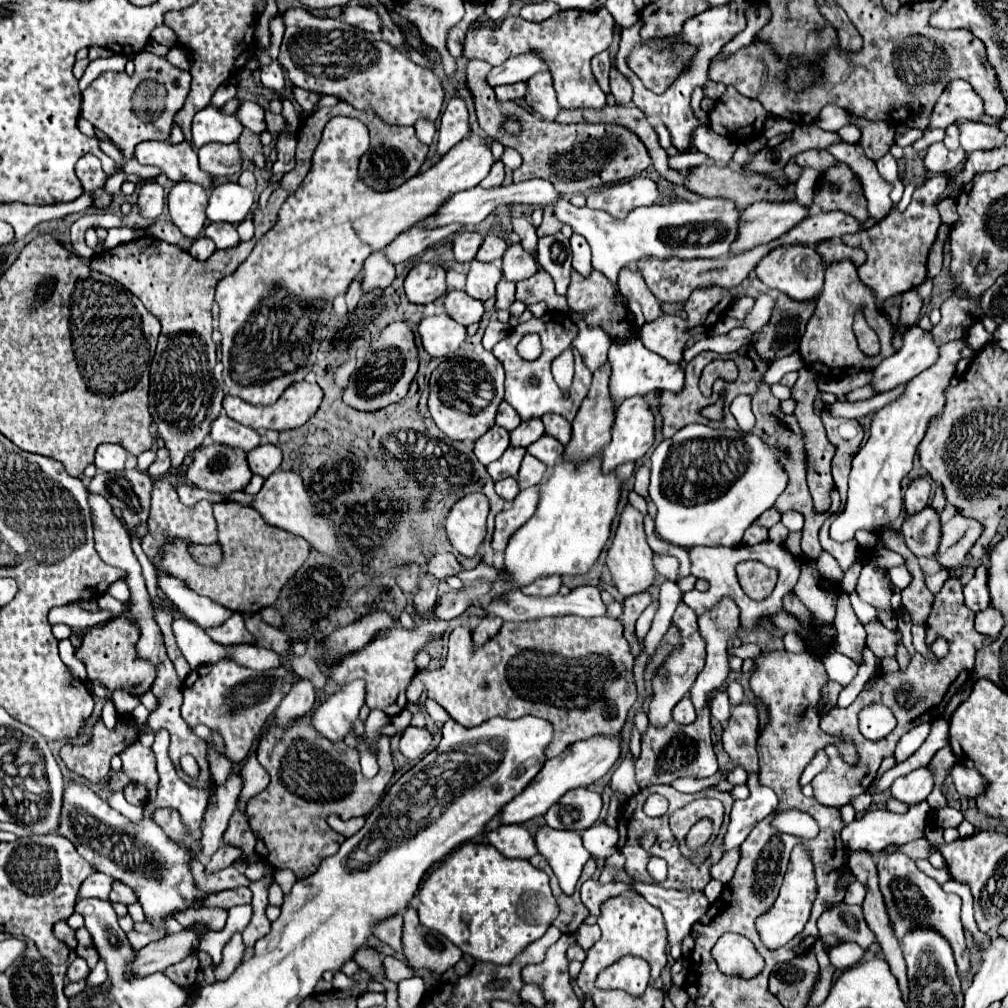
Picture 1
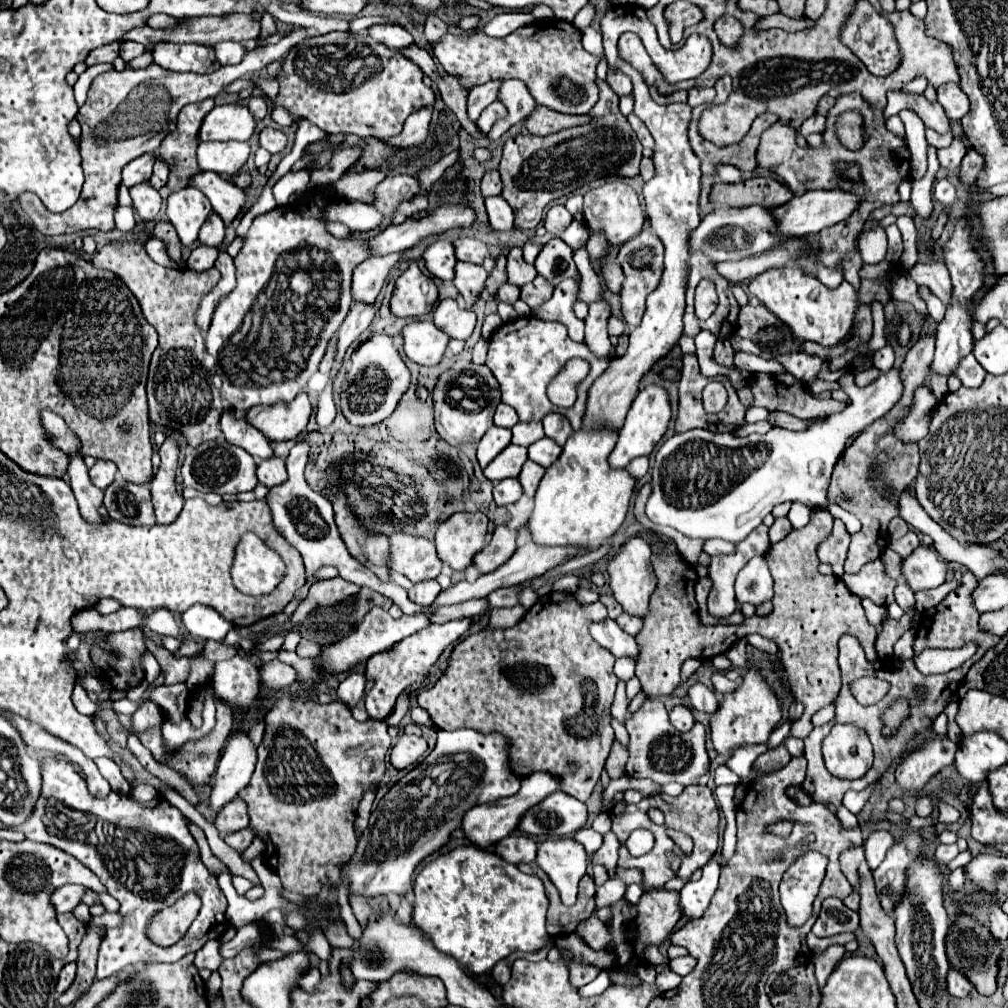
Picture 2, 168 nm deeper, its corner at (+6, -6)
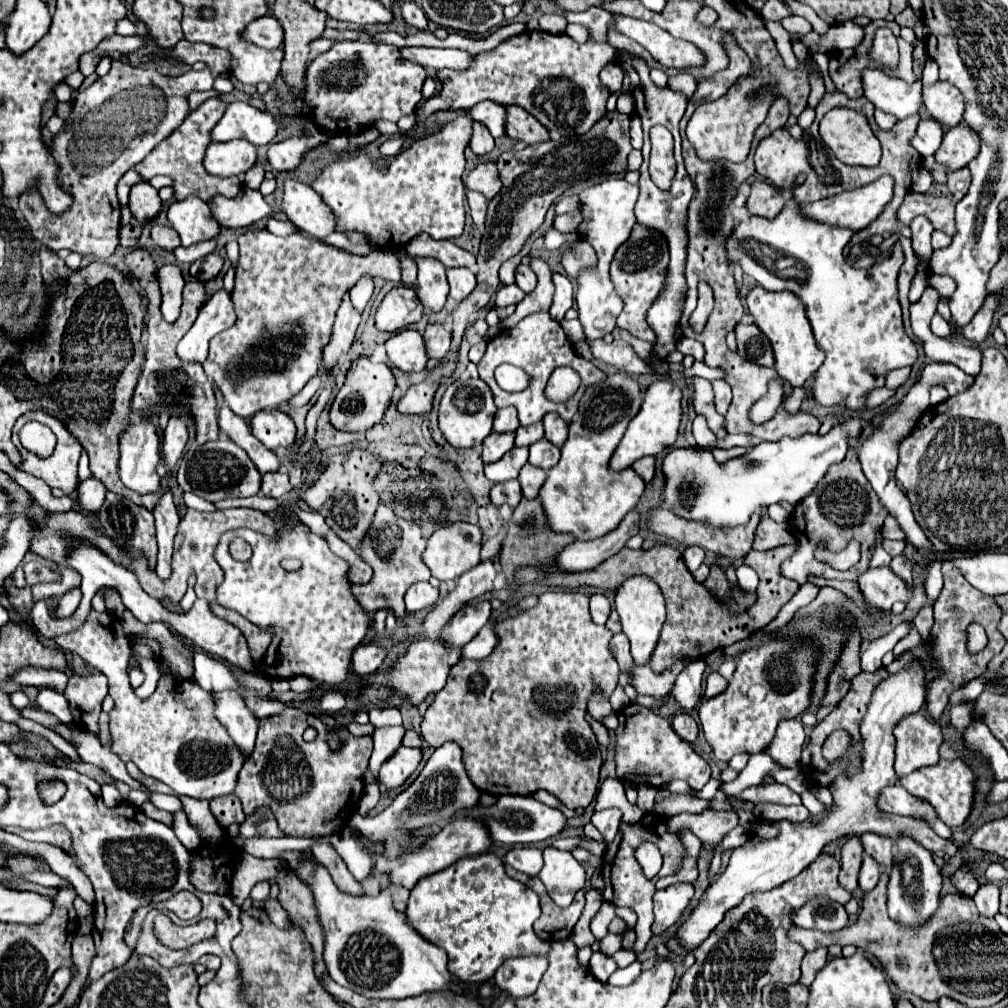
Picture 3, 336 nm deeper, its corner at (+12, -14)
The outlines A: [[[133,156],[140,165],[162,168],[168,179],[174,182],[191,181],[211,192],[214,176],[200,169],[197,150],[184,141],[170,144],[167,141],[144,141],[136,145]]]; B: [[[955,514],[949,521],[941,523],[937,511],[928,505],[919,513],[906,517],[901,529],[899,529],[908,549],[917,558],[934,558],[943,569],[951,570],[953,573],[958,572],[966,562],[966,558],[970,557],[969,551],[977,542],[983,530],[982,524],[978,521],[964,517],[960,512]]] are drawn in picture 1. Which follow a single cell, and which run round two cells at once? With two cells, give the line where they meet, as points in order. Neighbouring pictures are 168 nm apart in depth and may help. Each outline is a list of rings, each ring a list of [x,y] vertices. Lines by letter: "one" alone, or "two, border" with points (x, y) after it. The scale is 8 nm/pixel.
A: one
B: two, border (941, 523), (939, 526), (939, 541), (933, 555), (934, 557)

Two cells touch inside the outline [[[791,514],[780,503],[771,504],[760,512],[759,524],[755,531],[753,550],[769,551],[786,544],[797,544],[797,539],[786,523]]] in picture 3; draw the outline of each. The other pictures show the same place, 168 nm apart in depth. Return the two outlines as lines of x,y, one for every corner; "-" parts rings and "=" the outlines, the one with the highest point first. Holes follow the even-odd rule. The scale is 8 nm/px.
780,503
771,504
766,508
766,515
770,517
770,519
776,521
776,523
787,523
790,520
791,514
785,510
=
766,509
760,512
759,524
755,531
753,550
769,551
786,544
797,544
797,539
786,523
776,523
766,515

